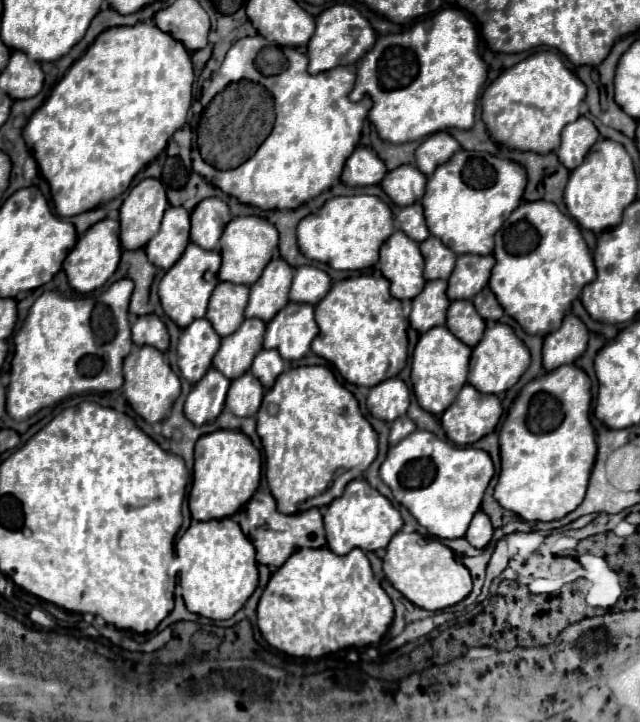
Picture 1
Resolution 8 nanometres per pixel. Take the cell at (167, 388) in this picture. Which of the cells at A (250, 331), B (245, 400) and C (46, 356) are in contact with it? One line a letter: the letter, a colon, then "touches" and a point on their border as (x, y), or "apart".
A: apart
B: apart
C: touches (122, 367)

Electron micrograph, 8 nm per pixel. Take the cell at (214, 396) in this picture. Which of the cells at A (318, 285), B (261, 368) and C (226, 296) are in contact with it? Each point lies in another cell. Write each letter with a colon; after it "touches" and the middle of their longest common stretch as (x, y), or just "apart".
A: apart
B: apart
C: apart

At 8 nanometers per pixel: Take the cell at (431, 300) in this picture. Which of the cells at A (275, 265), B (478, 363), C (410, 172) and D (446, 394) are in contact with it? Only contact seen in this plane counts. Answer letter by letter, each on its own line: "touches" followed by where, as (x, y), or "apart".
A: apart
B: apart
C: apart
D: touches (431, 327)

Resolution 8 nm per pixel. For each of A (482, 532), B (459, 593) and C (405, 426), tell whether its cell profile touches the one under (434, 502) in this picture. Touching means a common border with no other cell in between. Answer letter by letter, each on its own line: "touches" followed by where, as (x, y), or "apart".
A: touches (470, 522)
B: touches (436, 537)
C: touches (403, 438)

